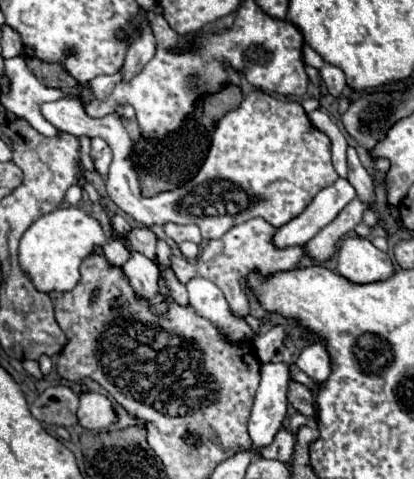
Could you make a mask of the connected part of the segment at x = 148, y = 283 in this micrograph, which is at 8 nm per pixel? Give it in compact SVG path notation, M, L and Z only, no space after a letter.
M131 249L131 259L123 265L125 275L129 277L131 287L135 293L145 299L155 315L165 315L167 313L167 297L159 293L159 267L155 261L143 257L135 249Z

